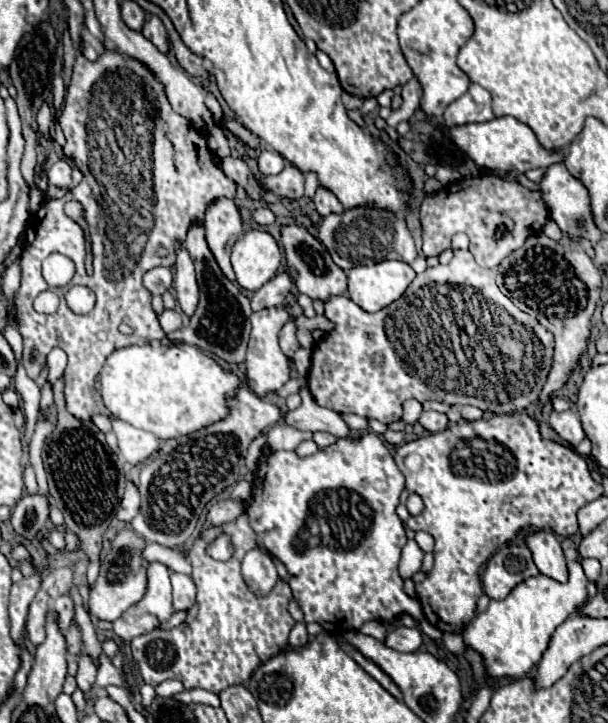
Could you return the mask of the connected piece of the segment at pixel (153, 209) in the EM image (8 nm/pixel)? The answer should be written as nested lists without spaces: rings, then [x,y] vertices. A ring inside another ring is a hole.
[[[110,51],[104,53],[102,57],[98,57],[96,63],[90,63],[86,59],[82,59],[82,55],[78,55],[78,61],[74,65],[74,75],[64,99],[64,107],[58,115],[58,123],[64,131],[66,137],[66,145],[64,145],[64,155],[68,159],[72,159],[80,171],[84,171],[84,179],[78,187],[72,187],[62,199],[44,201],[44,207],[40,207],[32,217],[30,217],[30,225],[26,229],[26,241],[24,241],[24,251],[20,255],[20,263],[22,263],[22,285],[16,293],[16,315],[18,315],[18,331],[24,337],[24,351],[22,351],[22,365],[28,373],[30,379],[36,379],[46,363],[46,355],[54,349],[60,347],[66,351],[68,355],[68,367],[64,371],[64,397],[66,397],[66,409],[82,419],[82,421],[90,421],[92,415],[106,415],[108,419],[116,419],[102,403],[100,391],[94,387],[94,381],[106,361],[106,357],[120,347],[128,347],[128,345],[144,345],[144,343],[152,343],[152,341],[162,341],[166,335],[158,323],[156,313],[152,311],[152,295],[142,287],[142,275],[158,265],[164,267],[172,267],[174,265],[174,239],[184,241],[186,239],[186,231],[190,227],[192,221],[202,221],[202,213],[206,209],[206,205],[210,205],[210,201],[214,201],[216,197],[236,197],[236,183],[230,181],[222,169],[218,167],[218,161],[212,157],[210,149],[206,147],[206,137],[194,129],[194,125],[190,125],[190,121],[186,121],[184,117],[178,117],[178,113],[174,113],[170,109],[170,103],[166,101],[166,93],[162,89],[162,85],[158,85],[158,81],[154,81],[154,75],[144,67],[138,65],[138,61],[134,59],[122,59],[122,55],[118,51]],[[156,111],[158,111],[158,123],[164,127],[170,143],[172,143],[172,161],[174,161],[174,171],[166,173],[158,183],[154,183],[152,177],[152,127],[156,121]],[[90,173],[94,175],[94,179],[98,181],[100,189],[96,185],[92,185],[94,181],[90,179]],[[66,201],[80,201],[84,211],[86,211],[86,221],[90,225],[90,233],[92,233],[92,251],[94,251],[94,273],[84,281],[84,283],[70,283],[72,285],[86,285],[88,289],[92,289],[98,295],[96,307],[92,309],[92,313],[88,315],[74,315],[66,301],[62,301],[62,293],[66,293],[66,289],[56,289],[56,293],[60,295],[60,309],[54,315],[42,315],[36,313],[32,307],[34,297],[46,289],[52,289],[40,273],[42,261],[50,255],[50,253],[62,253],[68,259],[74,261],[76,265],[76,275],[74,277],[86,277],[86,269],[84,269],[84,255],[86,255],[86,237],[82,227],[72,221],[66,213],[64,213],[64,203]],[[106,229],[118,229],[118,233],[122,233],[122,229],[126,229],[126,241],[128,245],[114,245],[106,233]],[[158,247],[166,247],[168,255],[166,257],[158,257],[156,249]],[[120,323],[128,323],[130,327],[134,327],[134,335],[122,335],[118,331]],[[32,351],[38,353],[36,361],[30,361]]]

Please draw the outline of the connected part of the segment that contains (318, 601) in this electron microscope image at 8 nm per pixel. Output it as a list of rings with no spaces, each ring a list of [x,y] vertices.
[[[362,433],[362,437],[344,437],[344,439],[338,439],[338,443],[326,447],[326,449],[320,449],[318,453],[310,455],[310,457],[298,457],[294,451],[276,451],[276,453],[268,453],[264,463],[258,465],[258,471],[256,471],[256,477],[254,477],[254,485],[252,485],[252,501],[246,509],[246,517],[248,517],[248,523],[250,527],[254,529],[254,533],[258,535],[258,539],[264,543],[264,547],[274,553],[288,569],[288,585],[292,589],[292,595],[294,595],[294,601],[300,605],[302,613],[304,613],[304,619],[306,623],[318,623],[324,627],[326,633],[330,635],[342,635],[346,631],[352,631],[352,629],[360,629],[364,623],[368,621],[384,621],[384,623],[390,623],[394,621],[398,615],[402,613],[410,613],[412,617],[416,619],[424,619],[424,613],[422,613],[422,607],[416,599],[408,597],[402,589],[402,577],[398,575],[398,561],[400,561],[400,551],[406,543],[406,531],[404,531],[404,525],[402,521],[398,519],[396,515],[396,505],[400,503],[400,493],[404,489],[404,477],[400,473],[400,469],[396,467],[394,463],[394,457],[386,445],[386,441],[382,437],[378,437],[376,433]]]

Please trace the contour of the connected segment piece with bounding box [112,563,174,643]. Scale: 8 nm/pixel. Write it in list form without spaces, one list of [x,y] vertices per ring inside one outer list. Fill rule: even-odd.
[[[164,563],[148,565],[148,591],[144,599],[132,605],[122,617],[118,617],[114,625],[114,633],[120,635],[126,643],[134,637],[150,633],[158,629],[160,623],[168,621],[172,609],[172,587],[170,587],[170,571]]]

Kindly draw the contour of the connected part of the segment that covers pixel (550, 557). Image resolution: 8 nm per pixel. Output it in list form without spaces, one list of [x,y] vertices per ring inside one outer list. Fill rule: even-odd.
[[[536,531],[536,533],[528,535],[524,541],[526,541],[526,547],[530,549],[532,559],[540,573],[544,573],[556,581],[566,581],[566,577],[568,577],[566,559],[560,549],[560,541],[558,541],[556,533]]]

